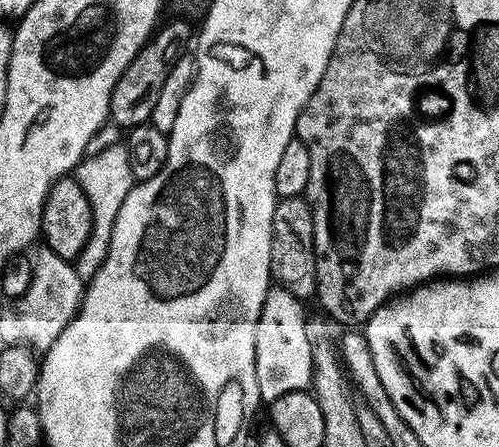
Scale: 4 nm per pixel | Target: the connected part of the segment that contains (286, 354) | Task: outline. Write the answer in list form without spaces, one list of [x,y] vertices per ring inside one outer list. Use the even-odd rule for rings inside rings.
[[[271,291],[265,296],[263,311],[255,327],[255,379],[259,379],[262,402],[277,403],[288,393],[308,390],[313,384],[313,344],[309,338],[310,322],[295,295]]]

